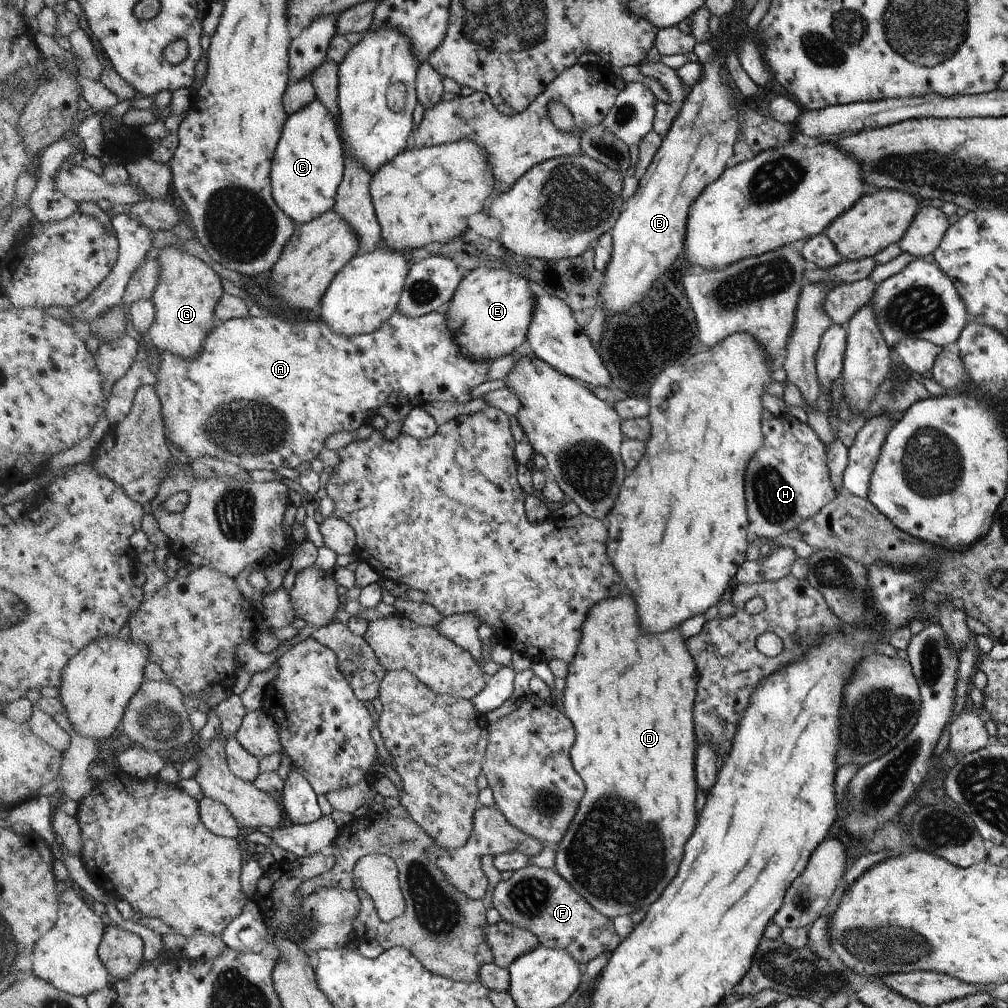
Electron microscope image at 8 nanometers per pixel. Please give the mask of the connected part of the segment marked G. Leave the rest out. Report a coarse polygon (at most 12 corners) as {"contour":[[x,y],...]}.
{"contour":[[165,247],[150,340],[202,356],[219,325],[222,276]]}

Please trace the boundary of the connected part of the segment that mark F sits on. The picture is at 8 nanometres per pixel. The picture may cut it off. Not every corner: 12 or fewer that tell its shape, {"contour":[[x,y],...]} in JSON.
{"contour":[[554,868],[501,880],[494,909],[587,964],[622,939]]}

